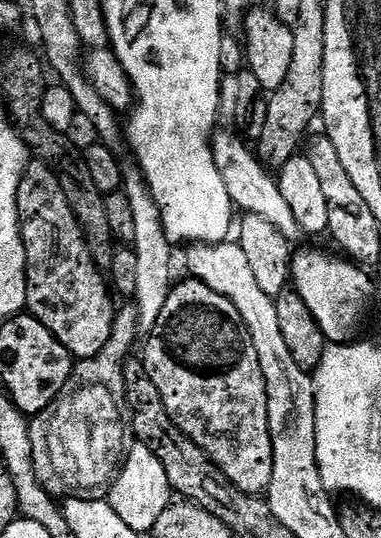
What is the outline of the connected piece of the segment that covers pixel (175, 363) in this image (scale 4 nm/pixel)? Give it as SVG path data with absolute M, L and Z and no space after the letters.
M186 278L183 284L175 283L168 294L168 302L164 302L164 310L160 310L160 318L156 318L156 326L145 337L146 349L140 353L142 364L146 367L148 378L156 390L160 390L162 405L168 410L172 422L180 431L187 436L196 446L200 446L206 452L206 457L236 485L240 490L244 490L253 496L262 496L269 489L272 482L272 434L268 426L268 390L266 389L266 379L264 370L260 370L260 358L256 354L256 346L252 346L252 334L244 326L244 318L240 318L240 310L224 298L224 294L216 294L208 286L204 286L199 280Z

